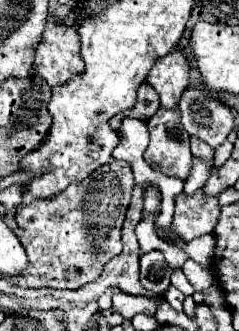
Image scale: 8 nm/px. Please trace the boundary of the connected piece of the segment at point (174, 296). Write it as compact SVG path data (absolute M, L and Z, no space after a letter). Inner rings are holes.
M171 286L167 292L165 292L165 300L177 310L177 312L181 312L183 310L183 292L181 290L177 290L175 286Z

